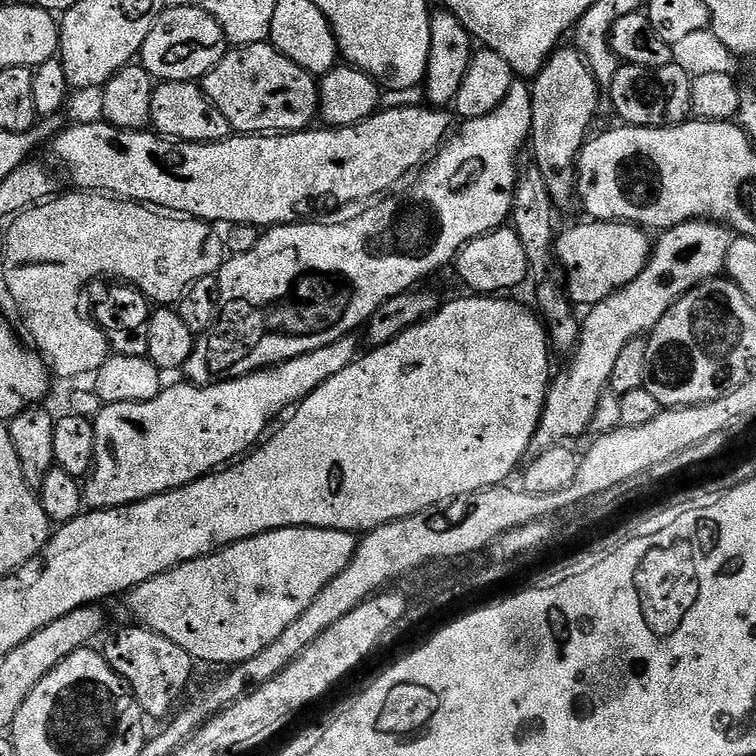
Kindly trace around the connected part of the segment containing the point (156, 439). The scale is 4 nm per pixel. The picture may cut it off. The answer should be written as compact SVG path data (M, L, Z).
M355 335L344 336L330 346L322 346L305 356L285 360L283 364L261 368L258 372L250 372L236 380L223 380L220 384L203 386L183 382L173 388L165 387L150 402L103 405L99 409L101 412L94 416L94 454L90 475L83 485L87 507L99 510L137 504L151 496L192 484L209 472L217 471L243 457L261 443L262 437L269 431L268 423L283 408L291 409L299 404L311 392L318 390L322 382L334 378L334 374L342 374L346 366L357 360L361 349L356 339Z

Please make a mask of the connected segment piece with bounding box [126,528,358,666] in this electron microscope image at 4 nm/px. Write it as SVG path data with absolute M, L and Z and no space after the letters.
M279 528L273 532L263 532L254 538L246 538L237 544L231 544L229 548L222 548L219 552L211 552L208 556L180 564L176 568L171 568L168 572L163 572L146 582L142 582L137 588L127 593L128 612L136 619L133 621L137 625L162 634L162 638L170 638L170 642L174 642L174 646L182 646L182 650L186 650L186 654L190 654L193 661L200 663L201 660L204 664L224 664L223 666L245 664L250 658L254 658L254 654L266 650L266 646L270 646L270 642L282 638L282 633L291 624L298 622L300 615L314 602L314 598L318 598L318 594L322 594L324 587L334 578L338 578L338 574L342 574L342 570L346 570L346 566L354 558L357 545L357 537L351 532L343 532L342 530Z

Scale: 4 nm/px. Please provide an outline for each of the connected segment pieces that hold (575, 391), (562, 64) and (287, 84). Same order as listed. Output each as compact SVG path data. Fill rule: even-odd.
M711 219L688 220L659 233L660 241L655 241L648 264L622 290L610 294L602 302L587 309L588 317L583 317L580 325L580 345L567 361L568 372L551 381L548 397L544 403L544 413L538 430L532 439L532 448L537 453L549 448L576 442L580 435L592 427L599 400L609 391L614 366L622 355L622 350L630 342L647 337L662 322L662 318L690 290L702 282L715 280L725 271L728 255L734 239L733 233L725 225Z
M564 46L552 53L543 70L535 77L531 89L532 134L530 137L530 150L532 148L534 152L536 171L542 174L543 182L546 184L547 190L550 191L552 203L559 209L564 210L564 207L571 200L574 200L577 191L576 178L578 175L579 154L587 141L588 128L598 108L600 85L589 70L583 55L573 47L569 46L567 48L567 46Z
M271 42L241 44L229 47L228 51L224 53L224 57L204 75L202 87L206 98L210 98L210 102L214 102L214 106L218 106L218 110L222 110L222 115L226 117L229 129L236 134L287 134L289 132L302 132L313 127L312 119L315 121L320 111L320 86L317 77L310 75L306 70L302 70L302 66L290 62L290 58L286 58L286 54L279 52Z

